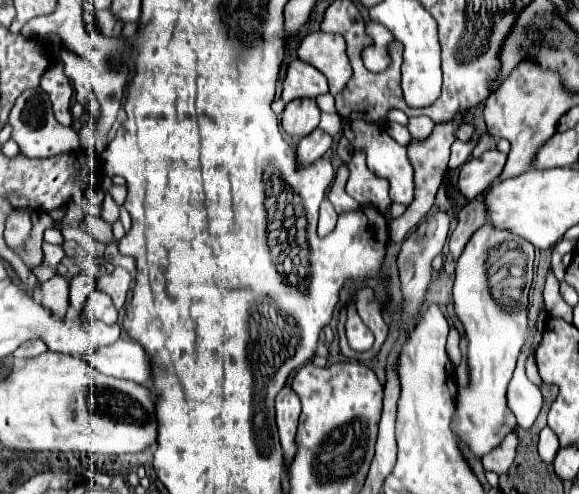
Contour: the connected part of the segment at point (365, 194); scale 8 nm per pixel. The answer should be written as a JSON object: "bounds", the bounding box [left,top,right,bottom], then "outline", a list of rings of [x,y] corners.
{"bounds":[347,150,391,212],"outline":[[[363,150],[353,152],[353,158],[347,162],[349,180],[347,180],[347,194],[355,198],[359,204],[373,204],[381,212],[391,204],[389,200],[389,182],[369,172],[365,164]]]}

